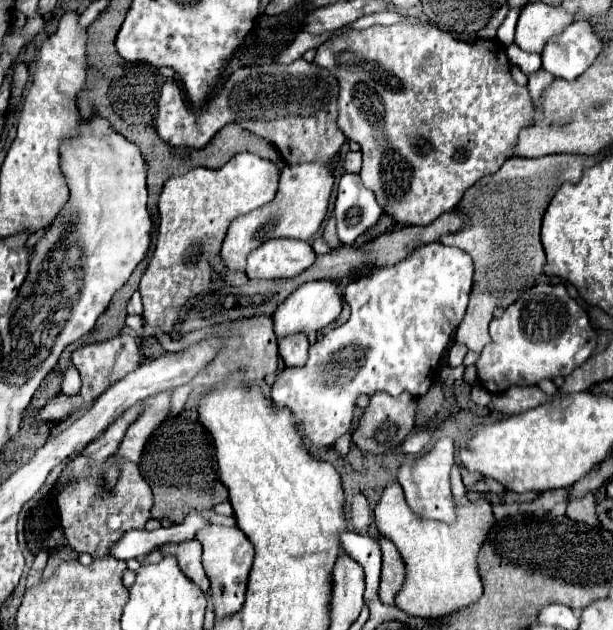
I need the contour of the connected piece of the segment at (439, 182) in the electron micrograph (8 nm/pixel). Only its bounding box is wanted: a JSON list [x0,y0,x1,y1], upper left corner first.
[314,24,534,226]

